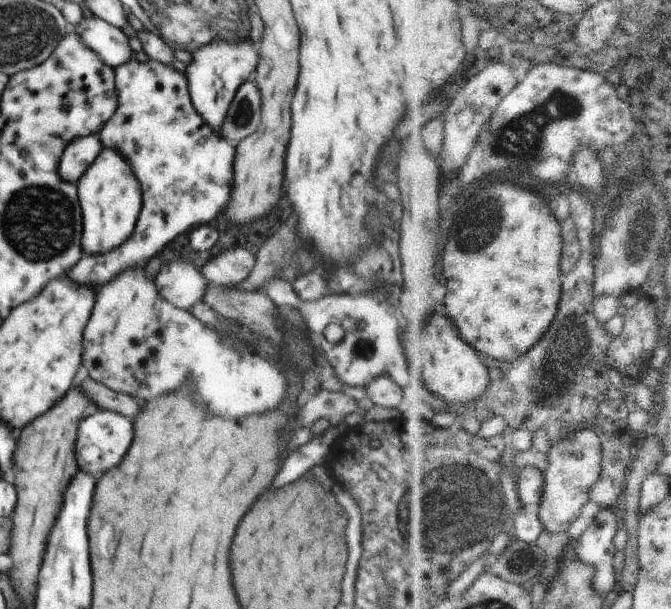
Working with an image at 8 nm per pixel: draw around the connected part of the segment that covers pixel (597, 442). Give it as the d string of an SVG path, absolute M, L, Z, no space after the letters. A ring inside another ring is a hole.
M592 426L569 434L564 442L553 447L550 466L545 472L545 493L539 512L544 528L550 534L569 533L573 522L592 500L593 486L600 480L605 468L603 441L596 427Z

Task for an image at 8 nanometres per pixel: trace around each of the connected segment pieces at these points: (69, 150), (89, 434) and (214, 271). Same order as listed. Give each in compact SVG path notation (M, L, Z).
M97 133L73 140L62 153L58 165L59 175L68 182L76 183L102 149L103 144Z
M97 410L80 422L77 430L75 459L78 468L88 474L94 474L94 476L100 472L108 472L110 468L114 468L122 462L122 458L126 456L126 452L132 444L132 438L134 438L134 428L128 418L114 411Z
M232 246L230 250L213 256L202 266L201 273L210 284L218 285L218 282L232 282L240 284L248 278L248 274L254 268L254 254L246 248Z

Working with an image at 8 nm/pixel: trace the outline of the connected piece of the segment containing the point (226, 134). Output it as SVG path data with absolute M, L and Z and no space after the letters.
M254 81L244 82L230 103L225 121L222 121L220 136L234 147L250 136L260 124L261 96Z

